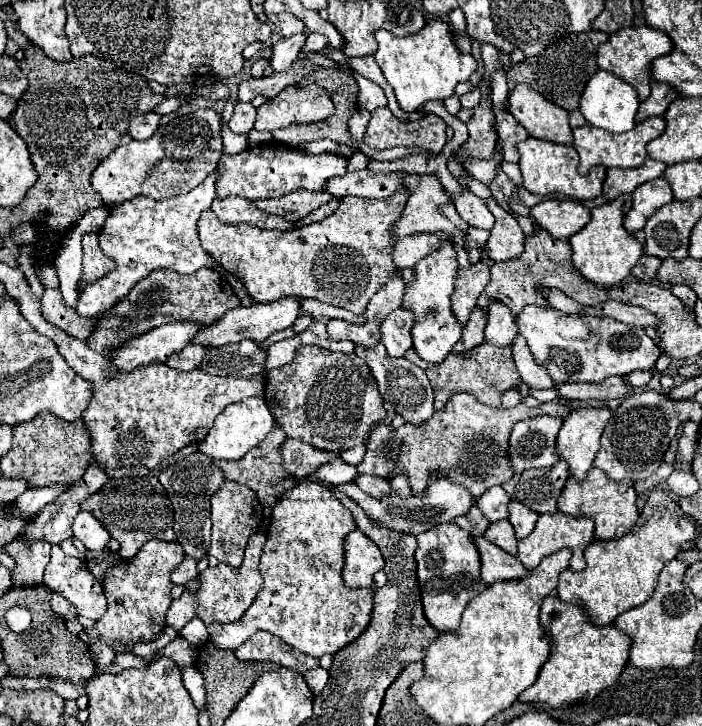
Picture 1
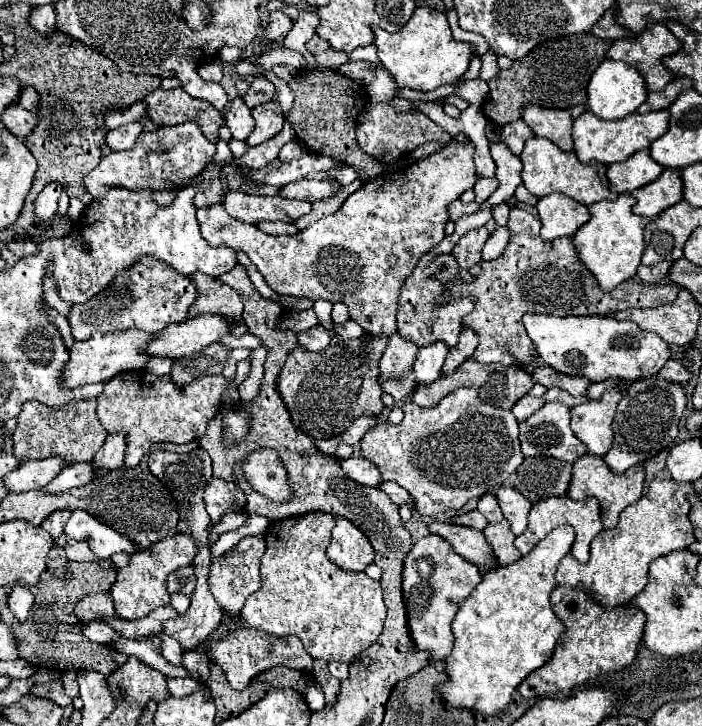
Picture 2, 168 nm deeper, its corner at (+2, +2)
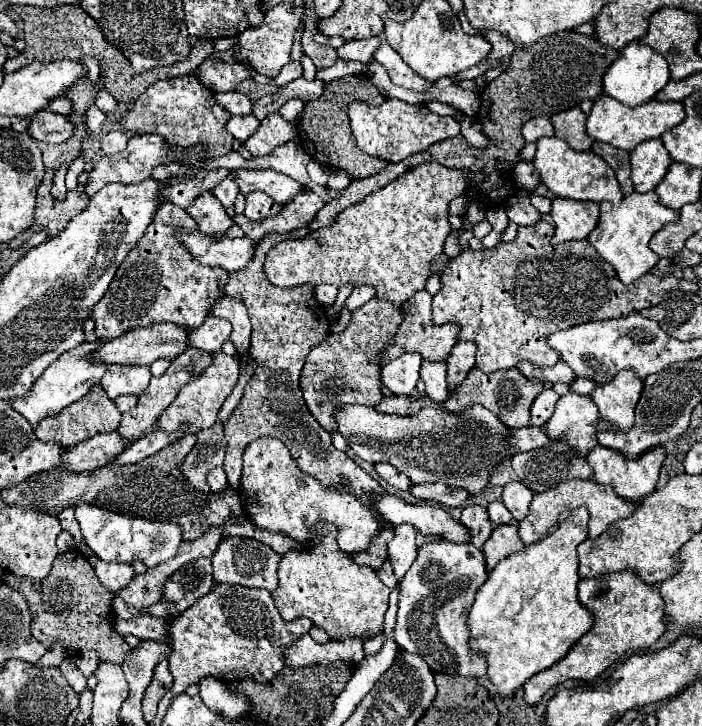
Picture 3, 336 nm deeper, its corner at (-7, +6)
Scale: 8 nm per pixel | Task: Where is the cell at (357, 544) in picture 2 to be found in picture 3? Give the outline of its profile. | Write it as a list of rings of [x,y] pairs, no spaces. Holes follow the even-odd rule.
[[[259,438],[243,452],[243,476],[239,486],[239,498],[245,516],[261,530],[279,532],[291,536],[297,542],[315,538],[315,526],[319,522],[333,524],[337,528],[337,544],[343,552],[353,554],[369,546],[371,538],[379,532],[379,524],[371,508],[363,506],[355,496],[333,488],[323,488],[313,476],[299,470],[291,458],[287,446],[275,438]]]

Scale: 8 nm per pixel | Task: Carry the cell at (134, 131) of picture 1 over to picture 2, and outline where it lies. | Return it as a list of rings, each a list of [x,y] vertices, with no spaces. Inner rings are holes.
[[[140,122],[126,124],[126,126],[110,130],[108,136],[106,136],[106,144],[114,152],[118,152],[118,150],[130,150],[136,144],[136,140],[138,140],[138,136],[142,132],[144,132],[144,126]]]

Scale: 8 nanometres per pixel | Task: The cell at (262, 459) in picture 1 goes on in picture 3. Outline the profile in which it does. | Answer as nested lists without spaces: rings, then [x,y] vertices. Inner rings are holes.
[[[299,228],[287,236],[271,234],[265,236],[257,246],[255,254],[249,260],[247,268],[239,272],[231,272],[229,282],[225,286],[225,294],[229,298],[237,298],[245,304],[249,312],[249,320],[253,326],[251,332],[251,346],[249,356],[255,362],[255,374],[245,386],[245,394],[231,414],[231,418],[225,422],[225,438],[227,438],[227,454],[225,454],[225,474],[231,488],[239,488],[241,480],[241,454],[257,438],[279,438],[283,444],[291,450],[293,460],[299,464],[299,468],[313,478],[317,478],[327,488],[339,488],[343,492],[351,492],[357,496],[367,508],[373,510],[379,524],[385,524],[377,510],[371,504],[371,494],[385,492],[377,480],[373,480],[367,472],[363,472],[345,452],[339,452],[331,444],[329,432],[319,426],[319,422],[311,416],[309,408],[305,406],[305,400],[299,390],[299,374],[305,364],[305,356],[315,344],[321,344],[329,334],[329,320],[325,314],[325,308],[315,298],[315,286],[303,284],[297,288],[277,288],[273,286],[265,272],[263,272],[263,260],[267,252],[283,238],[305,238],[309,234],[309,228]]]

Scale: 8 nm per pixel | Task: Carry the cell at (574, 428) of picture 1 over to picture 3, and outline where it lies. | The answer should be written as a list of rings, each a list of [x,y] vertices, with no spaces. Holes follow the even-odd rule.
[[[635,370],[619,372],[611,382],[597,386],[591,392],[599,408],[599,416],[609,420],[617,430],[629,430],[635,420],[635,406],[643,390],[643,380],[635,376]]]

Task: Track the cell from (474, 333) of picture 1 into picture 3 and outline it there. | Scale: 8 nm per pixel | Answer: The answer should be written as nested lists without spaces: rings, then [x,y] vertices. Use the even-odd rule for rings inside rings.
[[[459,342],[455,344],[451,356],[447,358],[447,384],[459,386],[469,370],[475,366],[475,352],[477,346],[473,342]]]

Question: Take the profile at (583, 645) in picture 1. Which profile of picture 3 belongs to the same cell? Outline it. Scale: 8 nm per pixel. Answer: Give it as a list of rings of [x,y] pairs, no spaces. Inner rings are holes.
[[[615,572],[609,574],[609,578],[599,576],[581,580],[579,602],[593,612],[595,624],[585,636],[581,636],[581,640],[569,650],[565,658],[561,658],[557,664],[543,670],[541,674],[535,674],[523,686],[523,700],[529,706],[537,706],[549,688],[563,684],[565,680],[595,680],[627,650],[649,648],[665,632],[665,604],[659,588],[657,584],[643,584],[643,580],[635,576],[635,572]]]

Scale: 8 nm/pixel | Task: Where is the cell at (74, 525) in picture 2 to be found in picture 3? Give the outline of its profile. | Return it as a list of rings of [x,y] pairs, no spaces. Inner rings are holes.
[[[77,504],[75,518],[81,526],[83,538],[87,546],[103,560],[103,562],[121,562],[131,564],[135,560],[143,562],[147,568],[153,568],[161,562],[177,556],[177,548],[183,542],[183,528],[175,524],[175,520],[151,520],[125,516],[123,512],[111,512],[93,504]]]

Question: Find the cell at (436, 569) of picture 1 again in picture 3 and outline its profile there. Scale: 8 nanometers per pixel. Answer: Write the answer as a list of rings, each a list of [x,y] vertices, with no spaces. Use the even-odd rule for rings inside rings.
[[[441,538],[423,544],[417,560],[399,584],[399,612],[395,626],[395,642],[399,648],[423,656],[431,672],[485,680],[487,660],[469,648],[467,628],[471,604],[485,580],[485,558],[473,544],[455,544]]]

